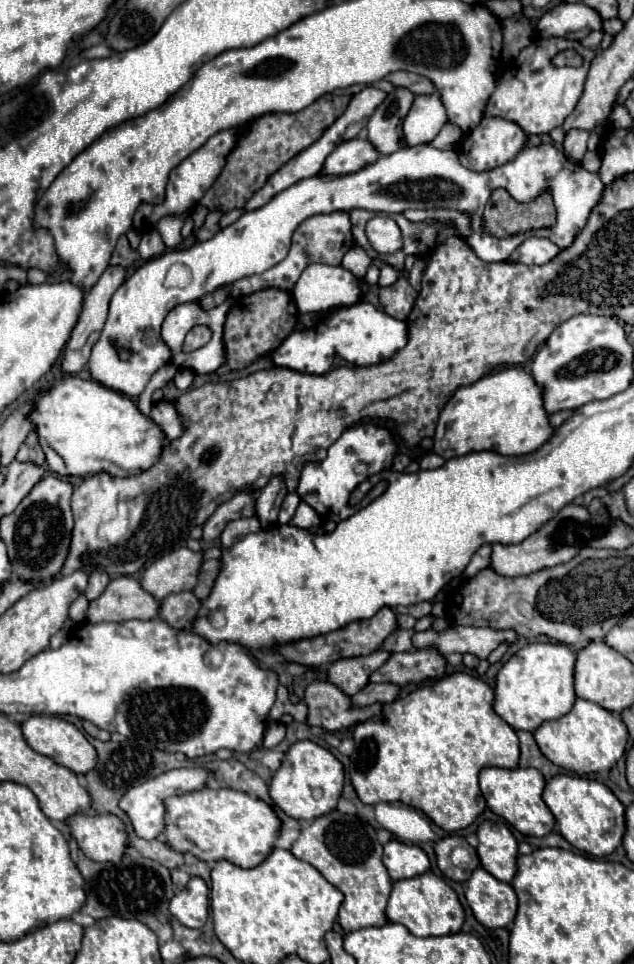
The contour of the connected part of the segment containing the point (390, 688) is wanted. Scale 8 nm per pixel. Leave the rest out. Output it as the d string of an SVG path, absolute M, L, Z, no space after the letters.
M384 682L384 684L366 684L356 696L352 696L354 706L368 706L374 702L392 702L402 694L402 686Z

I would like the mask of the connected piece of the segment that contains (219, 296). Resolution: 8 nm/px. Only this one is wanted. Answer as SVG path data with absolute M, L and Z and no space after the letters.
M332 212L332 214L316 214L306 218L294 232L292 238L292 246L288 256L278 262L276 266L272 266L270 270L262 272L262 274L254 274L242 280L232 282L230 286L224 286L220 290L216 290L214 294L208 294L200 300L200 306L204 310L210 310L218 304L222 304L228 296L232 298L240 298L246 294L252 294L254 290L264 290L264 288L280 288L280 290L292 290L292 286L298 282L302 270L312 264L312 262L322 262L322 264L340 264L344 254L354 246L354 236L352 236L352 226L350 226L350 216L346 212Z

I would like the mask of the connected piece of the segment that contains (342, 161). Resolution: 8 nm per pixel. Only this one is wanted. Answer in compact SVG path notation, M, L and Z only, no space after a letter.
M352 138L334 148L324 164L324 174L350 174L376 162L380 152L366 138Z

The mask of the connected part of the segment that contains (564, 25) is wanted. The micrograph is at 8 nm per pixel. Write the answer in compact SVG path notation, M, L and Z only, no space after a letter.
M562 2L542 16L542 20L536 26L536 34L540 34L540 26L544 38L570 36L574 40L582 40L592 30L602 30L602 16L584 2L574 2L574 4Z

